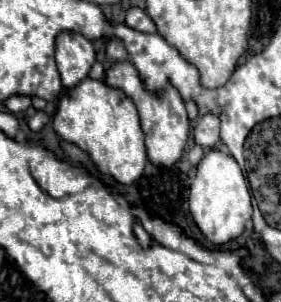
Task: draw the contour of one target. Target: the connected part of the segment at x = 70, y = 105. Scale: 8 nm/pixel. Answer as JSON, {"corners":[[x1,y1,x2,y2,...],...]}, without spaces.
{"corners":[[87,76,61,96,57,112,53,116,53,128,63,140,73,142,81,150,89,152,97,168,103,174,113,176,117,182,131,184,143,174,147,162,145,138,137,108,131,98,123,94,123,90]]}

